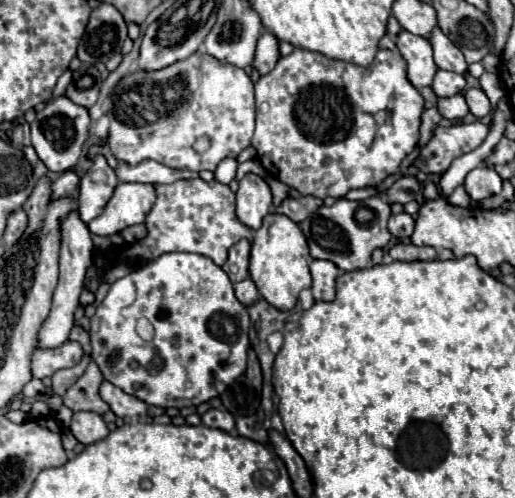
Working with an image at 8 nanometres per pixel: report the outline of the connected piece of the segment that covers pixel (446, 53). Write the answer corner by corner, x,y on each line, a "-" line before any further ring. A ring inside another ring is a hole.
433,28
429,42
433,46
433,58
435,64
441,70
453,70
457,74
465,74
467,72
467,62
463,58
463,54
453,46
453,42
441,32
441,28

